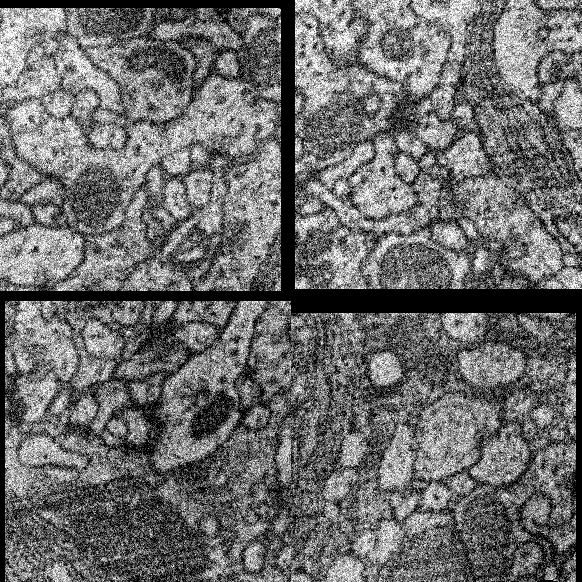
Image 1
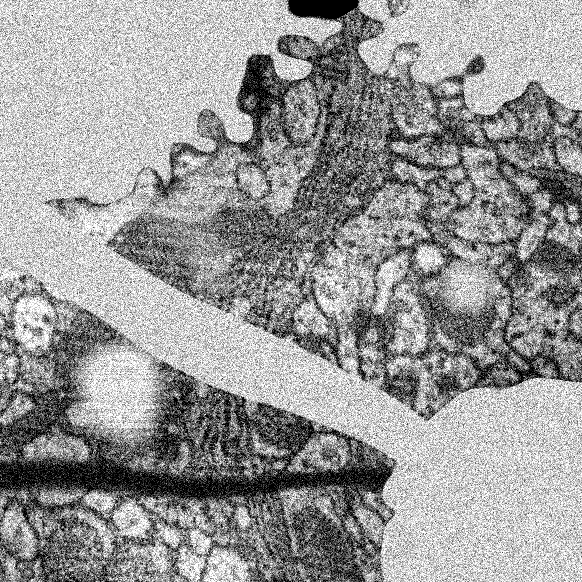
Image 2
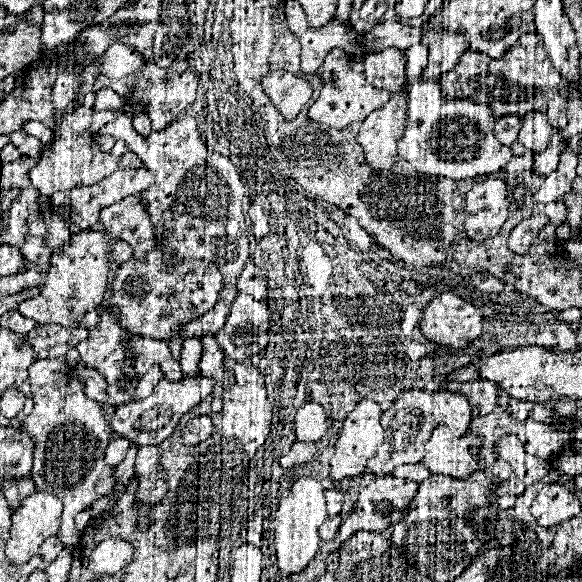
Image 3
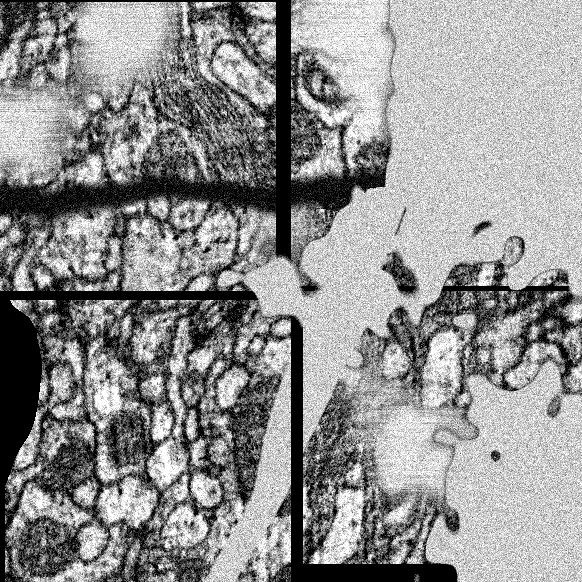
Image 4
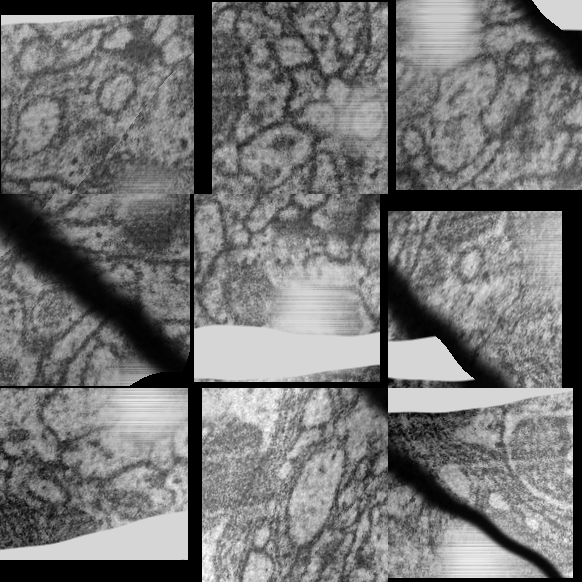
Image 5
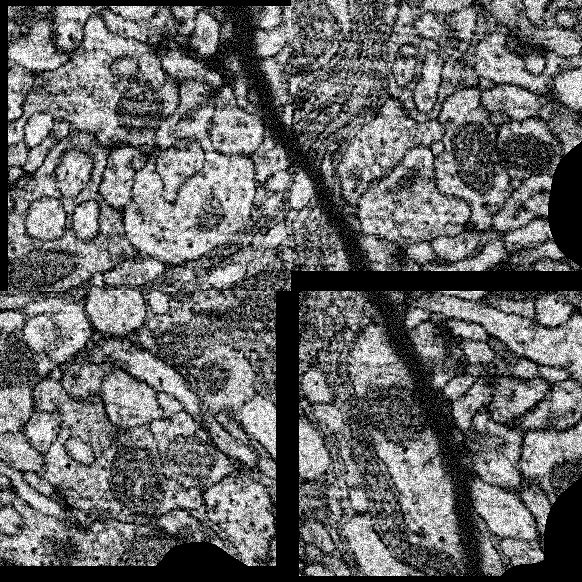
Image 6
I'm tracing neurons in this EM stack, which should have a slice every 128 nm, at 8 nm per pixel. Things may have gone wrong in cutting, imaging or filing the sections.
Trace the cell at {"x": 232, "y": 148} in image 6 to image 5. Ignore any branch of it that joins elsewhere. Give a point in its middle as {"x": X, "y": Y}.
{"x": 134, "y": 495}

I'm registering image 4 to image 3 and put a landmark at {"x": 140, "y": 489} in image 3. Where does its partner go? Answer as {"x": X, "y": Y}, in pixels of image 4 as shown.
{"x": 197, "y": 460}

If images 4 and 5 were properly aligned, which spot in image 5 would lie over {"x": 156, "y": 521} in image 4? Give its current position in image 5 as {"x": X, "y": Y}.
{"x": 294, "y": 179}

